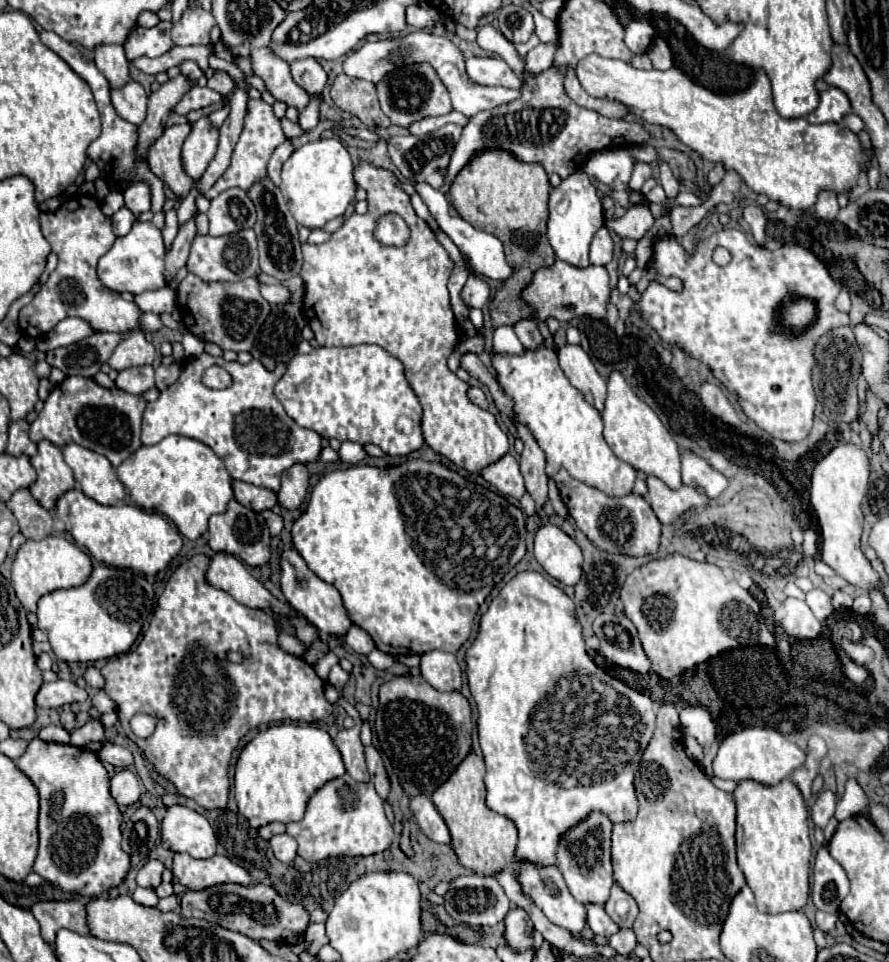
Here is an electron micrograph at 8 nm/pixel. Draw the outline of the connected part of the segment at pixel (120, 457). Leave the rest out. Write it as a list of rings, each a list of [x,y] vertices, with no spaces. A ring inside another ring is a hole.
[[[67,376],[57,384],[49,398],[45,400],[43,410],[29,428],[29,438],[33,442],[49,440],[51,444],[63,448],[65,444],[79,444],[97,454],[103,454],[113,468],[127,460],[141,446],[141,416],[147,402],[143,396],[133,396],[119,388],[107,390],[99,386],[93,378],[85,376]]]

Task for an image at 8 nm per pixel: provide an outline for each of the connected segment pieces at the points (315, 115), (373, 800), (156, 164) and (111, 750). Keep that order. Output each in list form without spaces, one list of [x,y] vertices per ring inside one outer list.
[[[313,96],[311,102],[307,104],[307,108],[299,112],[299,122],[297,124],[299,124],[299,128],[303,132],[311,132],[317,126],[317,122],[319,122],[319,106],[321,106],[321,96]]]
[[[349,774],[329,780],[309,800],[303,820],[287,824],[287,834],[299,844],[297,854],[305,862],[321,862],[339,856],[371,856],[385,852],[393,842],[393,826],[385,818],[383,800],[373,790],[371,782],[355,782]]]
[[[177,124],[165,128],[161,138],[149,148],[149,170],[175,194],[175,208],[181,206],[183,198],[189,194],[193,180],[185,174],[181,166],[181,146],[191,132],[191,124]]]
[[[111,742],[103,744],[103,746],[95,752],[95,756],[97,756],[101,762],[113,764],[115,768],[121,768],[121,770],[133,766],[133,756],[131,756],[131,752],[129,752],[127,748],[123,748],[123,746],[117,746],[117,744],[111,744]]]

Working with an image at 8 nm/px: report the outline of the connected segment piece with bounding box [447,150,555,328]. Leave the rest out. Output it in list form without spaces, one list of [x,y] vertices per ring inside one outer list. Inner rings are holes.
[[[493,150],[493,154],[477,154],[477,158],[473,158],[461,174],[457,174],[447,198],[465,222],[477,230],[495,234],[503,242],[507,264],[513,268],[511,278],[503,282],[489,302],[493,326],[513,326],[521,316],[531,316],[529,308],[521,306],[517,294],[521,294],[521,290],[531,282],[535,270],[555,262],[553,248],[547,240],[549,176],[545,170],[541,170],[541,166],[525,166],[503,150]]]

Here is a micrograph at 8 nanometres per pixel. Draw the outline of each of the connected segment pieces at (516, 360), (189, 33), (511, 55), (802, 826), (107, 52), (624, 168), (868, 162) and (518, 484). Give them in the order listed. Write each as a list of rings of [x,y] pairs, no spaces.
[[[541,346],[535,352],[527,350],[523,356],[497,354],[493,358],[493,368],[503,392],[513,398],[513,422],[527,426],[539,448],[545,452],[549,478],[553,478],[559,468],[565,468],[573,478],[605,492],[607,496],[621,498],[633,492],[637,472],[609,450],[603,438],[601,414],[593,410],[577,390],[573,390],[559,368],[553,350]]]
[[[201,6],[187,8],[183,18],[173,24],[173,42],[177,46],[191,46],[191,44],[211,44],[209,32],[215,26],[215,18],[211,12],[205,12]]]
[[[483,24],[477,32],[477,44],[493,54],[499,54],[519,76],[523,70],[523,56],[517,54],[517,50],[513,48],[513,44],[509,40],[505,40],[505,36],[501,32],[497,32],[491,24]]]
[[[753,780],[739,782],[735,790],[737,802],[737,826],[745,832],[743,844],[737,846],[739,868],[745,874],[747,886],[755,894],[757,908],[767,914],[781,914],[801,910],[809,900],[809,860],[811,860],[811,838],[809,838],[809,812],[801,792],[793,782],[783,780],[777,786],[761,786]]]
[[[99,46],[95,50],[95,64],[109,80],[111,88],[123,88],[131,80],[123,46]]]
[[[605,148],[597,154],[591,154],[583,170],[601,192],[627,190],[629,180],[619,180],[619,172],[631,172],[635,166],[627,148]]]
[[[599,54],[585,56],[575,66],[575,76],[583,90],[595,98],[607,98],[621,102],[629,108],[631,114],[645,120],[647,124],[659,124],[675,132],[675,136],[701,154],[713,164],[723,164],[725,170],[735,170],[743,182],[755,194],[765,194],[769,200],[779,202],[791,210],[807,210],[817,202],[819,192],[829,190],[835,194],[845,194],[857,186],[859,174],[867,172],[873,166],[873,148],[865,150],[859,142],[859,136],[853,134],[843,124],[825,124],[825,132],[805,132],[809,122],[805,118],[781,118],[773,106],[771,84],[767,74],[761,70],[755,74],[755,82],[737,94],[715,94],[703,86],[697,86],[689,80],[679,68],[671,70],[637,70],[623,60],[603,58]]]
[[[505,454],[501,460],[487,466],[481,474],[503,496],[511,496],[511,498],[519,500],[525,494],[525,484],[523,484],[523,476],[519,472],[519,462],[511,454]]]

